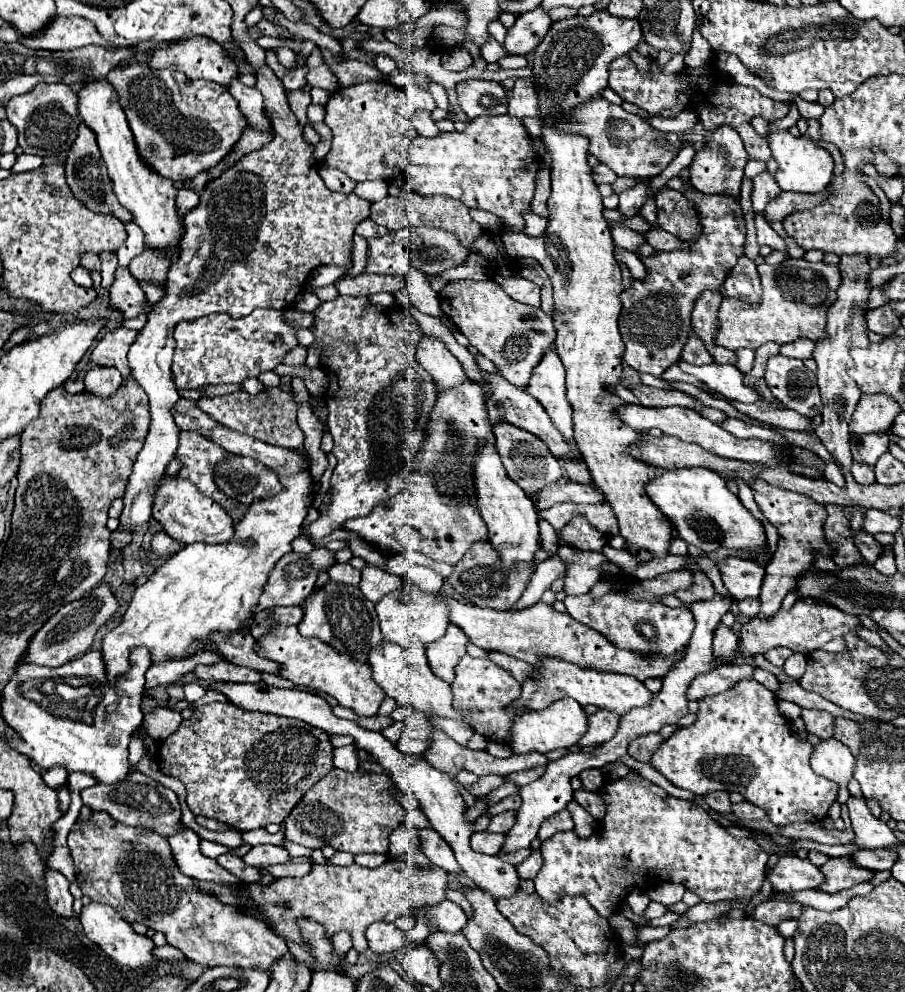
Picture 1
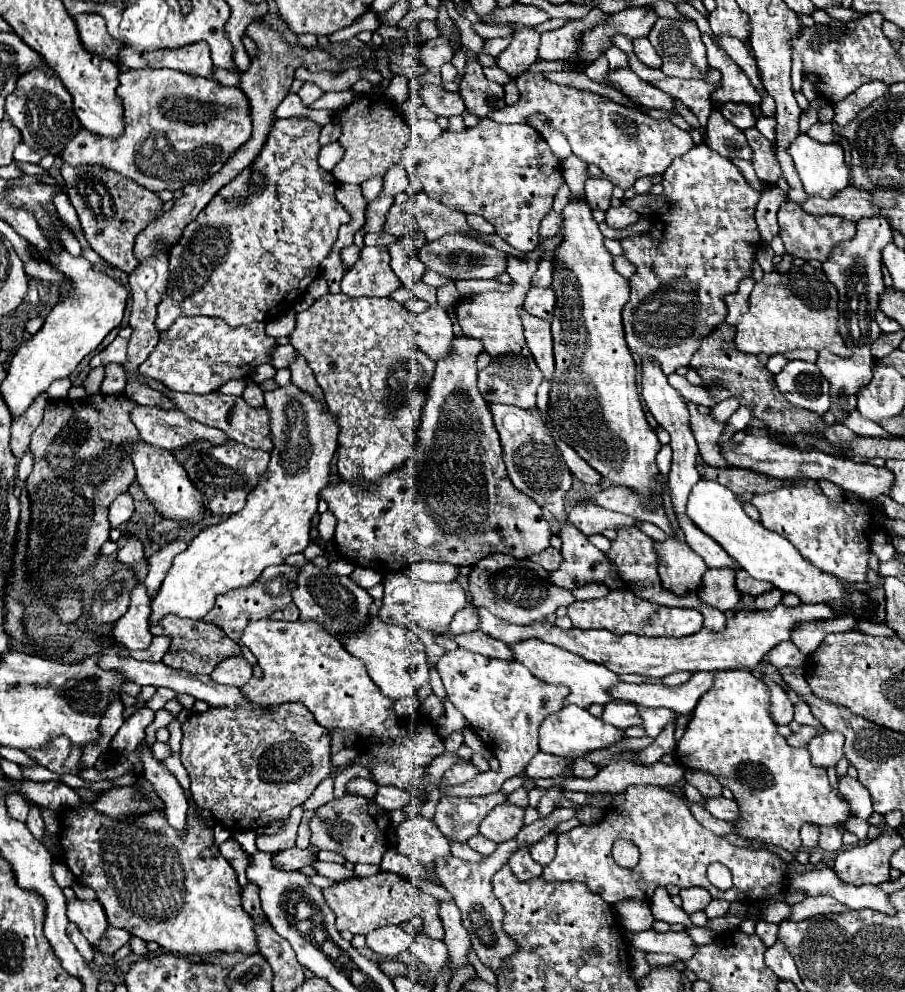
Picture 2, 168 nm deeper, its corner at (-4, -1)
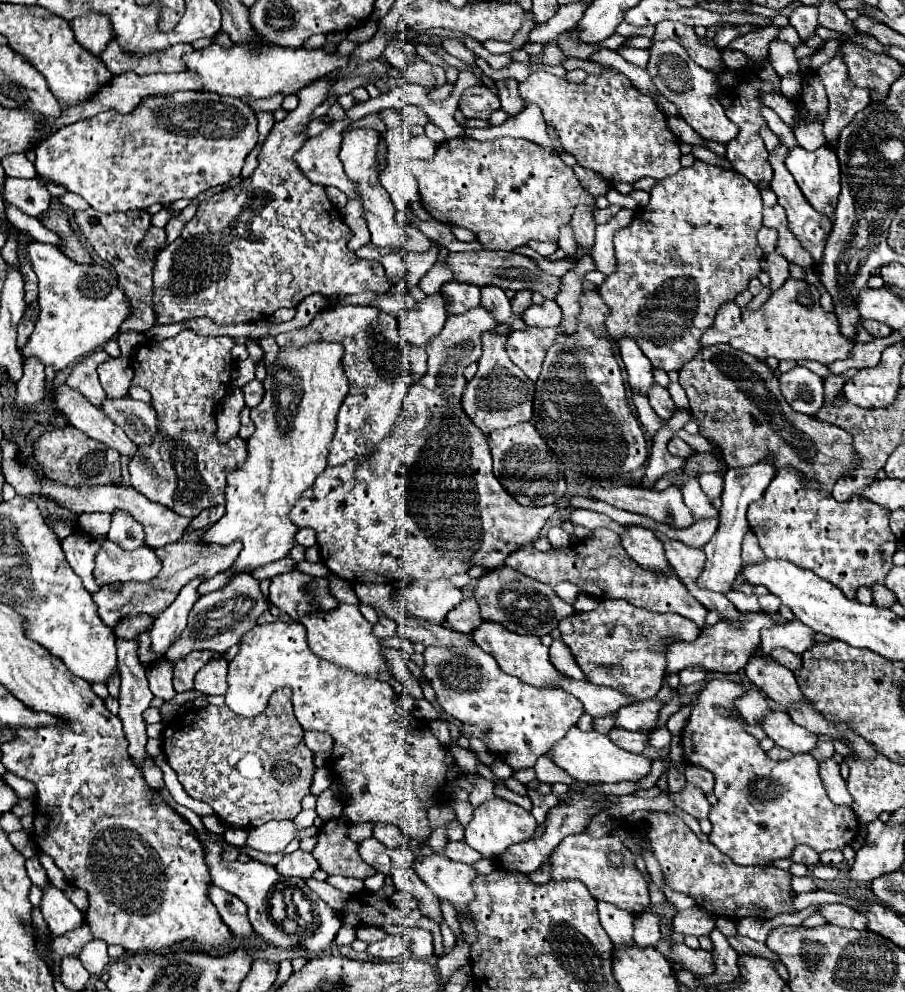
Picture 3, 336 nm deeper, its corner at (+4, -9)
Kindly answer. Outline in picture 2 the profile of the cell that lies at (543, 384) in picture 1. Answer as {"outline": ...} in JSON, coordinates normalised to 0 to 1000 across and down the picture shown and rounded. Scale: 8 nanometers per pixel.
{"outline":[[[577,314],[577,326],[579,326],[579,334],[581,334],[581,346],[590,358],[590,364],[597,370],[601,382],[606,386],[610,386],[614,366],[612,366],[612,356],[610,356],[608,324],[599,324],[599,322]]]}

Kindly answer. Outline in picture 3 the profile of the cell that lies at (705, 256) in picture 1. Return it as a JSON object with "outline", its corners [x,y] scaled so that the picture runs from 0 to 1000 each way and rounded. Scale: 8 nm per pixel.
{"outline":[[[769,160],[765,168],[751,170],[749,176],[743,176],[740,180],[727,182],[727,186],[718,193],[718,205],[703,215],[703,219],[698,221],[696,227],[687,229],[678,237],[683,273],[678,277],[670,279],[670,283],[661,289],[661,293],[665,297],[665,303],[674,311],[674,316],[670,318],[670,324],[667,326],[670,326],[672,336],[676,338],[676,342],[683,344],[687,338],[698,338],[705,344],[709,356],[720,364],[723,370],[729,370],[734,374],[751,374],[751,370],[756,366],[760,366],[773,354],[773,340],[776,340],[776,336],[782,330],[787,330],[789,320],[791,320],[796,307],[800,307],[804,303],[811,303],[811,299],[815,295],[820,295],[822,291],[827,291],[829,281],[831,279],[838,279],[838,275],[842,273],[840,271],[840,263],[842,263],[842,257],[844,255],[842,255],[842,251],[838,249],[838,243],[835,243],[835,235],[838,235],[840,229],[842,229],[842,201],[840,201],[840,191],[831,182],[827,182],[822,176],[813,176],[811,172],[800,172],[796,168],[789,168],[789,166],[782,166],[782,164]]]}

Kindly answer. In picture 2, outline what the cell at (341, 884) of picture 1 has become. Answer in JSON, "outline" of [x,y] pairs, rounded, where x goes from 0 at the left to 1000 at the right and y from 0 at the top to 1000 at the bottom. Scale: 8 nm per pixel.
{"outline":[[[420,878],[411,884],[387,884],[387,886],[369,890],[367,894],[356,896],[356,902],[360,906],[360,912],[371,920],[373,939],[385,936],[391,943],[393,941],[407,943],[409,939],[413,939],[422,932],[442,932],[442,930],[451,928],[455,922],[464,922],[469,928],[469,941],[473,941],[475,945],[482,945],[482,947],[491,945],[491,934],[488,934],[488,928],[484,922],[486,906],[466,900],[446,882]]]}

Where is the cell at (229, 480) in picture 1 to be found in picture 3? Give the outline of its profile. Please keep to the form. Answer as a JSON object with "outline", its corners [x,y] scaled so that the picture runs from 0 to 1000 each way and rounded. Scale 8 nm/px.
{"outline":[[[203,332],[194,340],[181,344],[159,344],[157,350],[144,360],[148,382],[146,388],[159,390],[168,398],[168,410],[175,418],[175,436],[164,449],[155,449],[148,463],[141,467],[144,489],[157,497],[161,503],[177,507],[197,519],[217,521],[221,515],[248,509],[248,493],[250,479],[256,475],[267,463],[272,463],[272,447],[265,441],[256,441],[245,447],[239,443],[239,410],[241,402],[248,400],[256,390],[256,372],[259,364],[254,360],[254,352],[259,350],[256,340],[221,340],[210,332]]]}

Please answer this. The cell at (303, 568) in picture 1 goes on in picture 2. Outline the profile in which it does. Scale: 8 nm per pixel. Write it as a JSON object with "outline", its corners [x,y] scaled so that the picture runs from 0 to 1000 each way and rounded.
{"outline":[[[320,570],[296,572],[285,582],[285,588],[278,588],[278,592],[270,592],[267,596],[254,596],[254,598],[241,602],[241,612],[236,614],[236,620],[232,620],[232,624],[225,624],[225,626],[245,632],[245,636],[250,636],[250,640],[263,648],[267,642],[267,636],[272,634],[274,628],[298,622],[303,616],[314,614],[323,608],[323,596],[329,592],[327,590],[329,576],[331,576],[329,572],[320,572]]]}

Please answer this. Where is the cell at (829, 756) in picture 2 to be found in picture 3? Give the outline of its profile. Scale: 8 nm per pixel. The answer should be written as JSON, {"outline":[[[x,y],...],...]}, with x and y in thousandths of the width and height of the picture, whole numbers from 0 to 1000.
{"outline":[[[853,717],[851,721],[842,723],[840,733],[857,753],[871,755],[875,759],[895,759],[904,747],[902,741],[895,741],[895,737],[882,733],[869,717]]]}

